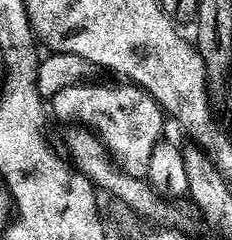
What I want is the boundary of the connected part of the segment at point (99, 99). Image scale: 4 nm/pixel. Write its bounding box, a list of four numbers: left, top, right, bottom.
[51,81,167,178]

